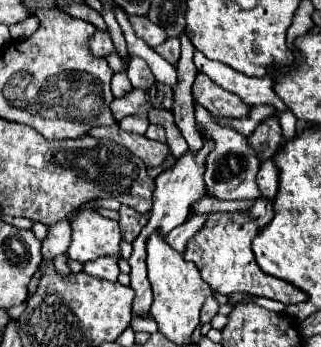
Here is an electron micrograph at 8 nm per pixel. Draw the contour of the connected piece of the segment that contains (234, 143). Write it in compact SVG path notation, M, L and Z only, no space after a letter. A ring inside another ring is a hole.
M194 102L194 108L196 108L196 124L198 124L202 136L212 138L216 142L216 148L212 150L212 154L206 160L204 180L208 186L208 194L214 198L222 198L222 200L254 200L254 198L258 198L260 190L254 186L256 184L254 178L260 168L260 160L248 146L246 136L242 136L240 132L236 132L228 126L216 124L212 120L210 112L202 104Z

